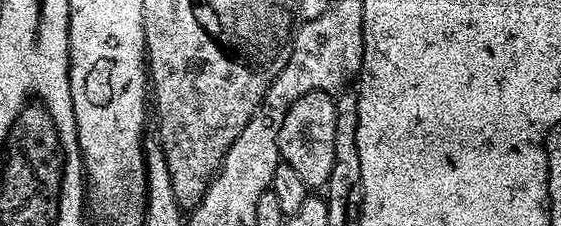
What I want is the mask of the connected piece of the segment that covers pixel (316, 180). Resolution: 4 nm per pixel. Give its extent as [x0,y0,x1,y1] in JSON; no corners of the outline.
[278,92,338,189]

